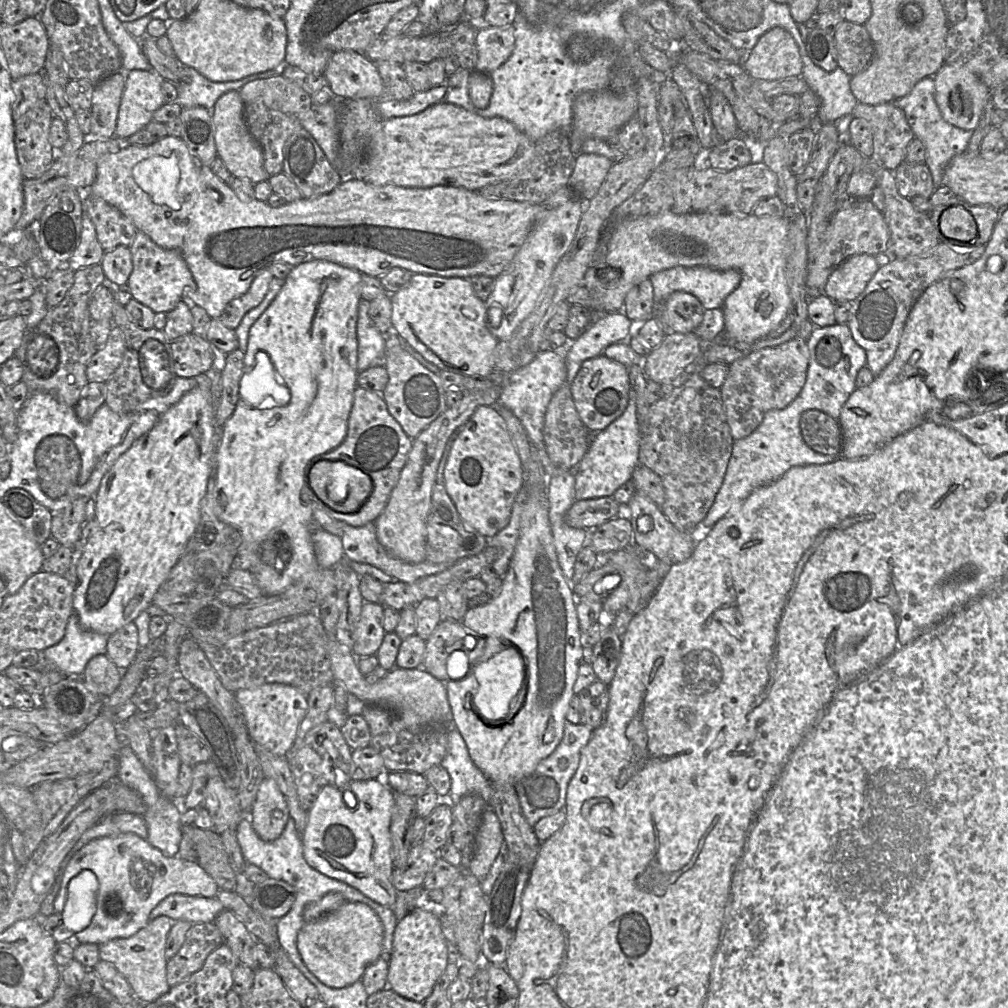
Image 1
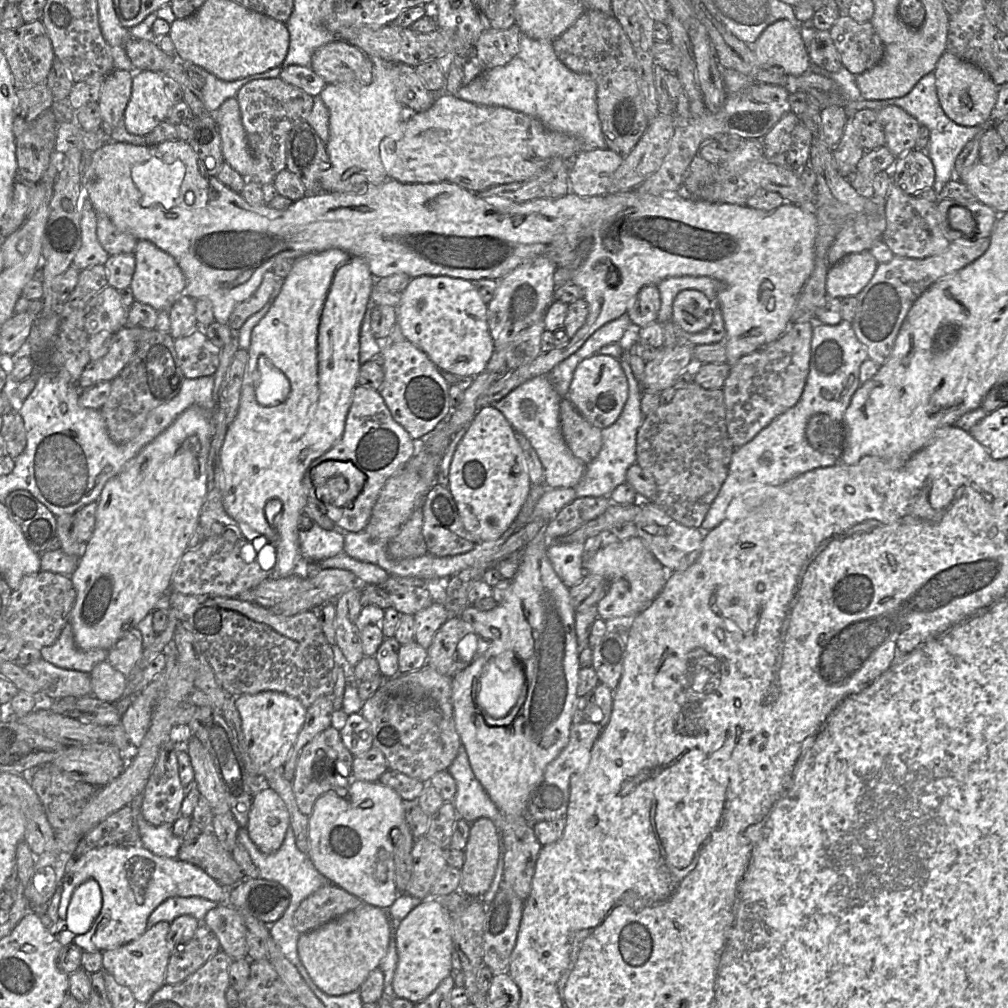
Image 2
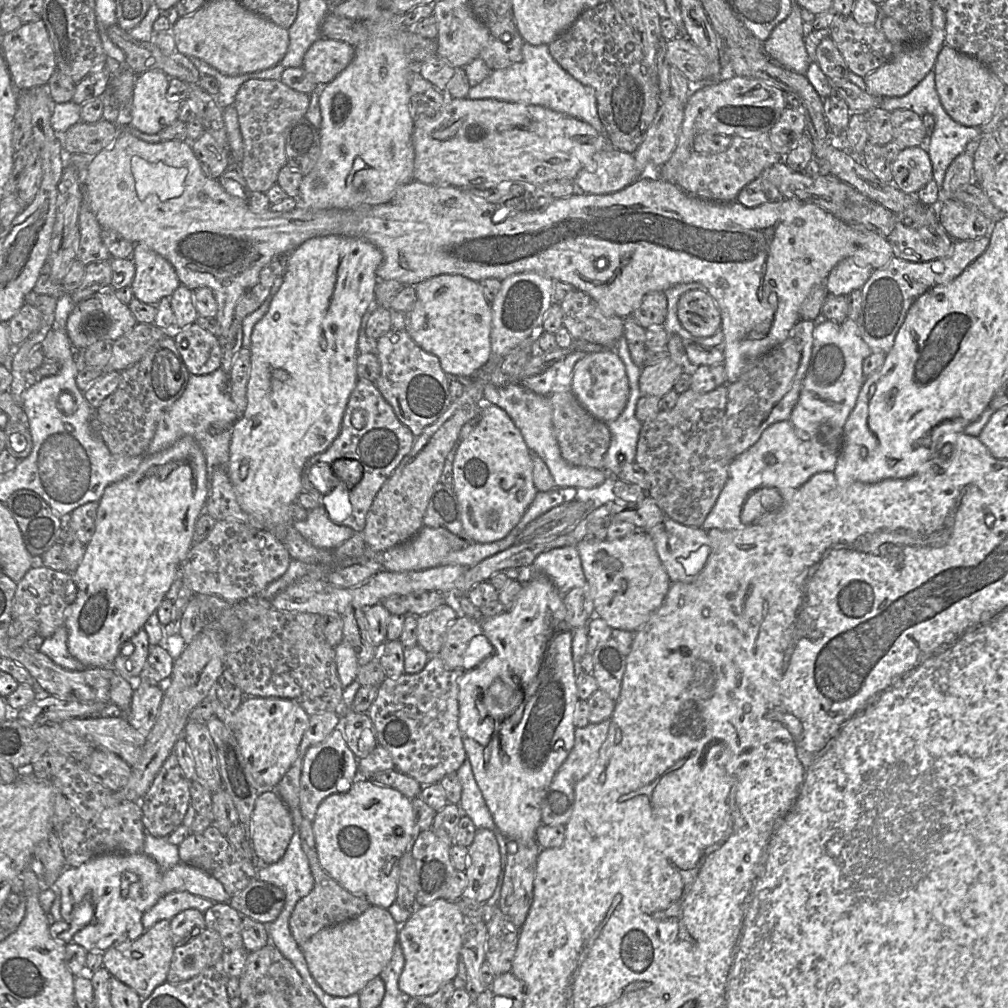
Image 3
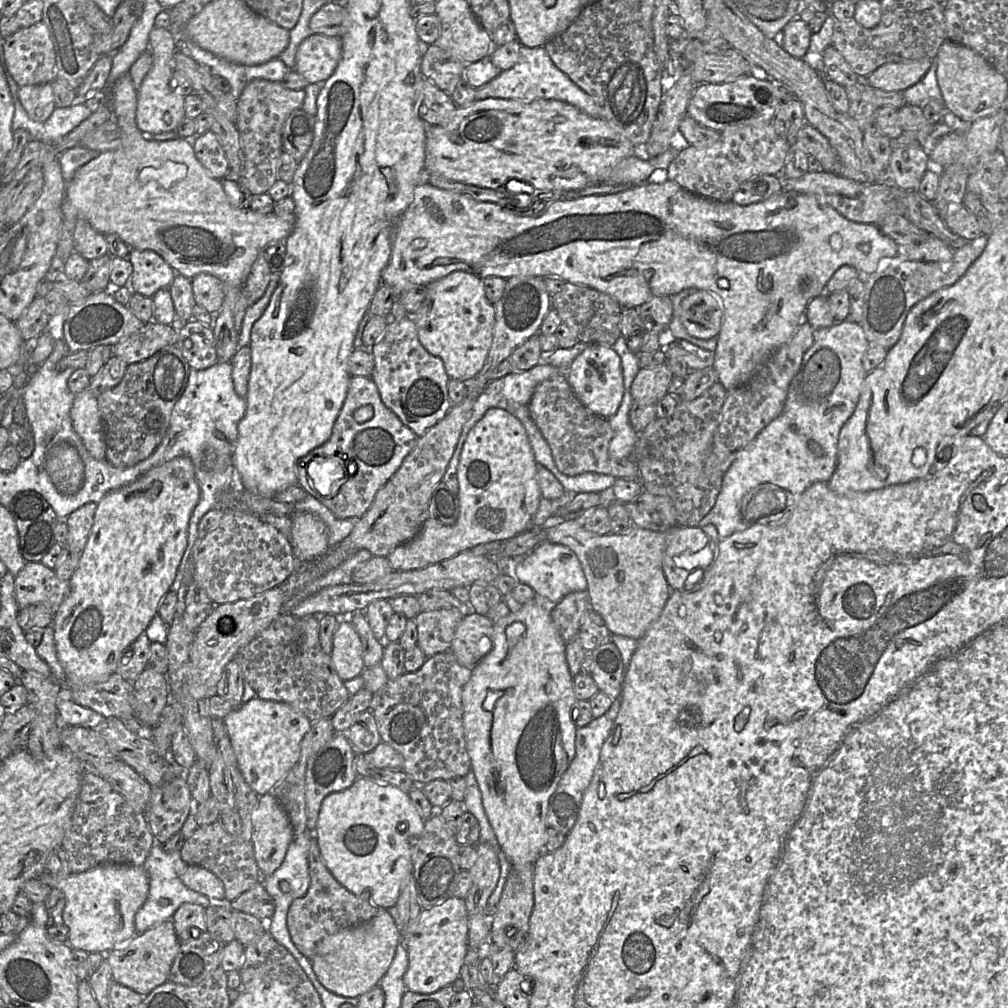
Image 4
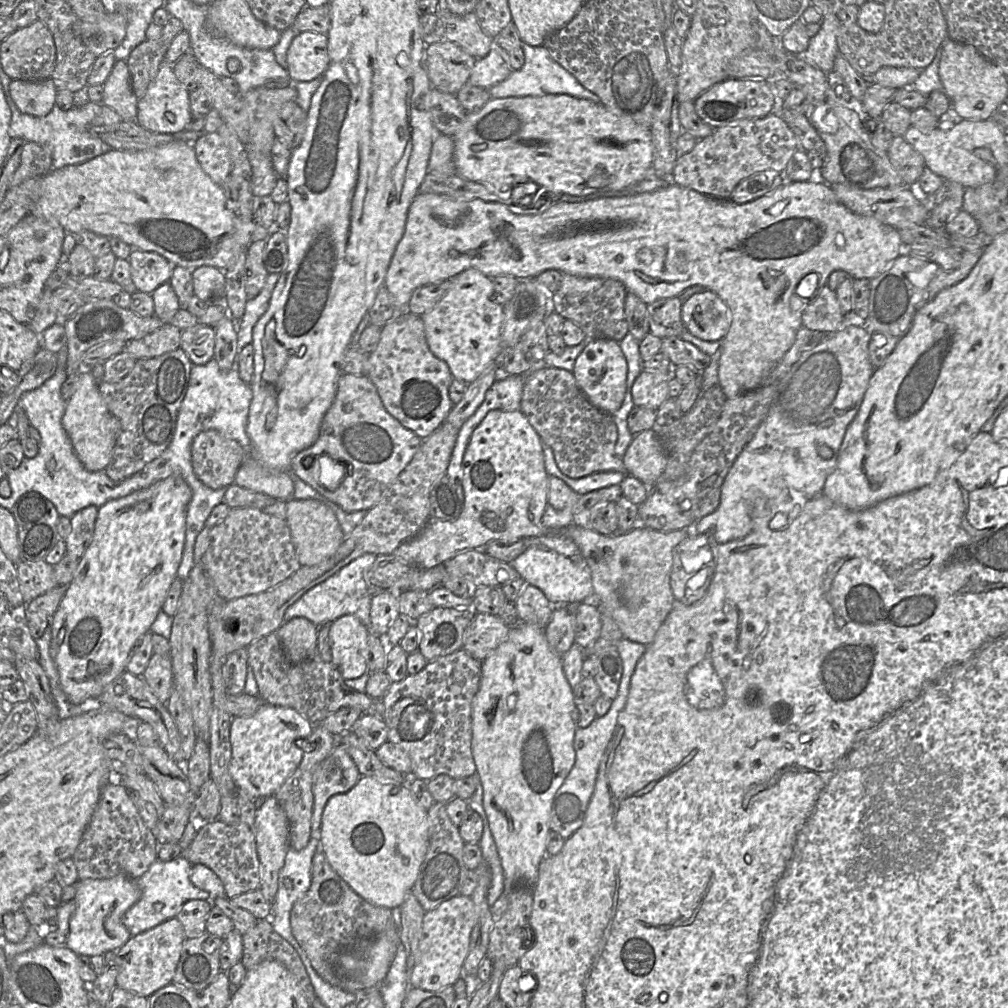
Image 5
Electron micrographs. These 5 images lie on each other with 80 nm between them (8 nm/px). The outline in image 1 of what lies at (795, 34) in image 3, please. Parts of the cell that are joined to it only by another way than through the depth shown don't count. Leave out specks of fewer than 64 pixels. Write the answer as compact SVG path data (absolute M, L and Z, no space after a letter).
M781 27L764 33L745 55L742 66L753 79L761 80L799 77L803 69L796 41Z

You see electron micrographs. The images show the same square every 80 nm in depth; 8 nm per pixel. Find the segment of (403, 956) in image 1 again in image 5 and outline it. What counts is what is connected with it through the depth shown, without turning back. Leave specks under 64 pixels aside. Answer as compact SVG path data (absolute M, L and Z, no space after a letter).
M456 895L424 913L416 962L409 976L411 987L437 991L462 977L475 922L476 909L469 896Z

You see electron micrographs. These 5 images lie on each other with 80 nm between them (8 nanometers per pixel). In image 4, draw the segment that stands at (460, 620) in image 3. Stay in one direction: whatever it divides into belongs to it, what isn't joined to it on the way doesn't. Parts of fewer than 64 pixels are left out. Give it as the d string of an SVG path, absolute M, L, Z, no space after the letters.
M469 613L464 616L455 631L450 647L450 652L461 665L473 669L482 659L478 643L483 637L491 639L493 626L494 622L486 615Z

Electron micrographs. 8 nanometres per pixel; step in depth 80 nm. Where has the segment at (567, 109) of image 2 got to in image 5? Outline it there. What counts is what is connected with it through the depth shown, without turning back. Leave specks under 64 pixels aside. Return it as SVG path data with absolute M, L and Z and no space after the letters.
M522 43L522 50L525 56L524 65L519 70L513 70L504 81L488 89L491 98L566 94L576 98L591 100L595 103L601 103L596 94L583 87L571 73L554 61L543 45L533 47Z

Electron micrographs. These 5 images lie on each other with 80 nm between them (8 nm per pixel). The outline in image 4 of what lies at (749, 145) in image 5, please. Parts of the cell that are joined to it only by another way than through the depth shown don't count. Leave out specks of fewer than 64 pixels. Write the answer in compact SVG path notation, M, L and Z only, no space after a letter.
M772 122L728 128L720 135L720 139L710 146L682 148L663 177L701 197L731 201L738 188L751 178L763 174L782 175L791 143L777 134Z

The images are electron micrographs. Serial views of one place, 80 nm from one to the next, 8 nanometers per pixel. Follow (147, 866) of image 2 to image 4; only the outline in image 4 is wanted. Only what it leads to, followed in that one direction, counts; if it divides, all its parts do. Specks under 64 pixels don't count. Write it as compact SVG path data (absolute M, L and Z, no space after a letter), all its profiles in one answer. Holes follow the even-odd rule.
M104 864L82 873L71 873L66 878L45 872L40 879L64 893L63 919L69 928L68 943L72 949L105 955L137 934L135 915L149 892L149 877L143 866ZM187 865L180 879L186 887L209 899L226 899L222 881L206 868Z

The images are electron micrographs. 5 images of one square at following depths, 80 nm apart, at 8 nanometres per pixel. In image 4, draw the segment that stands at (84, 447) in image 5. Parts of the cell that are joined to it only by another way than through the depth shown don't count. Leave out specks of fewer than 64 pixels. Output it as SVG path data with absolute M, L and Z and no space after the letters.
M89 388L75 394L70 417L74 430L90 455L97 460L106 459L106 443L98 398Z

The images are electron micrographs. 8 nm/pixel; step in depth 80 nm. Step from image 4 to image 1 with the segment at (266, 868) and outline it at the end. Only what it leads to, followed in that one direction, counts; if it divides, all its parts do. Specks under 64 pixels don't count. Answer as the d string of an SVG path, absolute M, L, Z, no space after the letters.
M265 777L250 812L254 831L263 841L272 842L280 837L289 818L287 801L276 781Z

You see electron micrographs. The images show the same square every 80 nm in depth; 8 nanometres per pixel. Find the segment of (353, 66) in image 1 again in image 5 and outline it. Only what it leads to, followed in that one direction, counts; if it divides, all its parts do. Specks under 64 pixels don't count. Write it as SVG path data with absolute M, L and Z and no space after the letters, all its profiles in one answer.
M299 33L287 52L288 73L293 82L308 82L323 76L329 62L327 34Z

